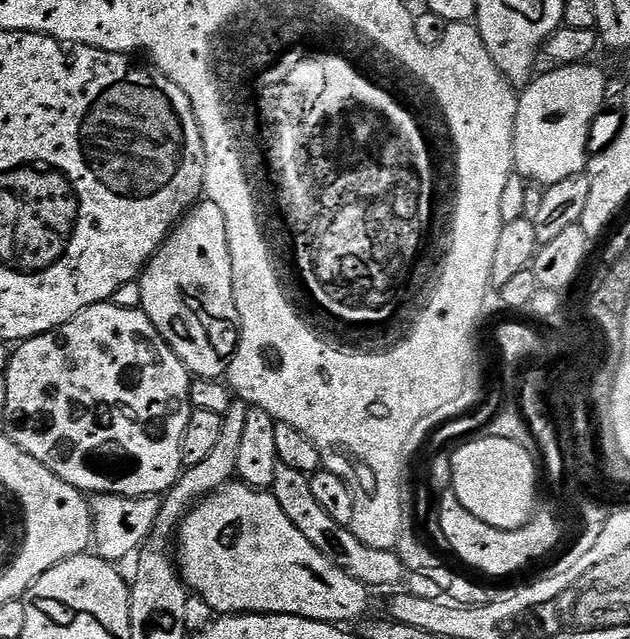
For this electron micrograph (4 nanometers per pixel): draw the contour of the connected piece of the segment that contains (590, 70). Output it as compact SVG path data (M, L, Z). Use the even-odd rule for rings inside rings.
M585 61L572 66L557 66L554 69L556 71L537 74L523 88L516 104L512 162L515 174L521 175L526 181L547 185L566 181L566 177L585 174L590 158L588 138L592 135L592 122L604 107L604 71L591 65L591 62Z

